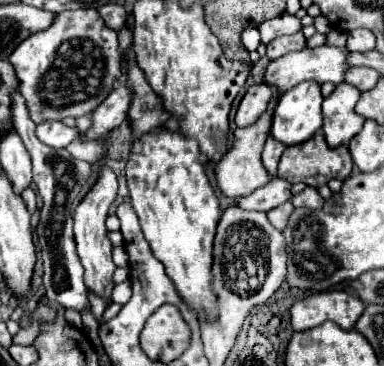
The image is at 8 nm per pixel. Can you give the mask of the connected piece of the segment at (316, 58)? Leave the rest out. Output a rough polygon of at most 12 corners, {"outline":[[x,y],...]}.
{"outline":[[346,47],[286,53],[266,67],[280,91],[302,81],[346,81]]}

